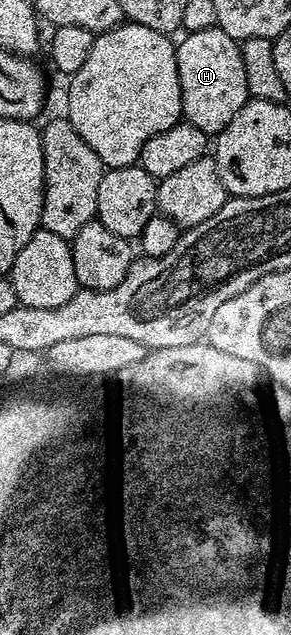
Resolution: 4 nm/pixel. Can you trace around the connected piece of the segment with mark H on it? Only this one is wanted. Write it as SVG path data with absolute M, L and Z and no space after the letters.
M205 28L201 32L184 33L175 47L177 56L177 76L181 84L183 118L189 124L201 128L209 136L214 136L241 112L249 100L245 84L245 64L241 64L240 43L220 28Z

